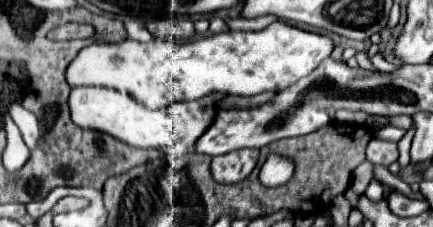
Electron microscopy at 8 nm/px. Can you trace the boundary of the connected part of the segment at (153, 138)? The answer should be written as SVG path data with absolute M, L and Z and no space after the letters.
M76 88L70 92L68 106L72 122L82 130L96 130L104 134L112 134L116 140L134 146L134 148L158 148L158 146L172 146L190 152L192 144L204 130L210 126L212 116L216 116L216 100L222 96L204 98L202 102L176 102L168 108L160 110L144 110L136 100L120 94L116 90L102 90L102 88Z

